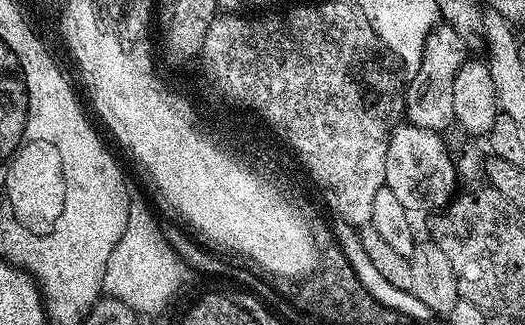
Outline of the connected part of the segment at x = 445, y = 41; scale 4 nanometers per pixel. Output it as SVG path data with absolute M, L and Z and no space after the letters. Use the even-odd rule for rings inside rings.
M438 25L426 36L416 79L409 83L404 93L403 111L405 118L413 114L413 106L417 106L417 102L421 102L421 94L425 94L425 98L429 98L429 102L425 102L425 106L417 106L417 110L425 110L425 122L421 122L421 118L412 118L408 125L436 132L445 132L448 126L454 125L451 112L455 108L455 104L451 101L451 88L455 84L455 76L459 76L459 68L463 68L463 64L467 60L465 53L467 53L465 42L450 26ZM433 94L440 95L440 98L433 98ZM437 110L441 110L441 118L433 118L433 122L429 122L429 114L437 114Z

